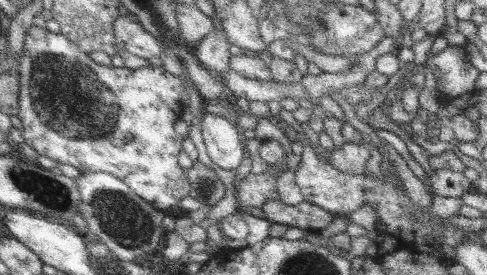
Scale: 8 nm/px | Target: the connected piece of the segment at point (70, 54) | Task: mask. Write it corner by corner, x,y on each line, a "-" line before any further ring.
32,25
32,29
26,36
26,47
21,60
21,110
19,117
23,122
23,134
26,138
26,145
32,146
41,155
46,155
58,163
66,163
69,166
77,167
81,173
106,172
112,173
116,177
122,178
129,183
129,186
146,201
153,203
158,209
167,212
172,217
186,215
180,207
182,199
186,199
193,191
193,185
187,176
186,169
180,165
180,153
184,151
185,137
176,131
176,123
184,115
184,94
186,95
186,85
182,77
174,77
169,71
169,67
143,66
137,69
127,67
114,67
102,65
97,62
90,53
86,53
80,45
72,42
64,34
50,33
48,29

